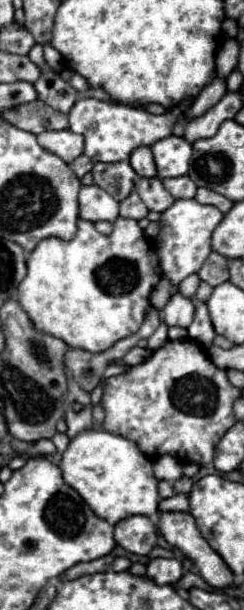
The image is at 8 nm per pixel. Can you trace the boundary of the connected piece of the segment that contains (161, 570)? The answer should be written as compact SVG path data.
M153 559L147 565L147 577L157 585L175 585L183 575L181 563L177 559Z

